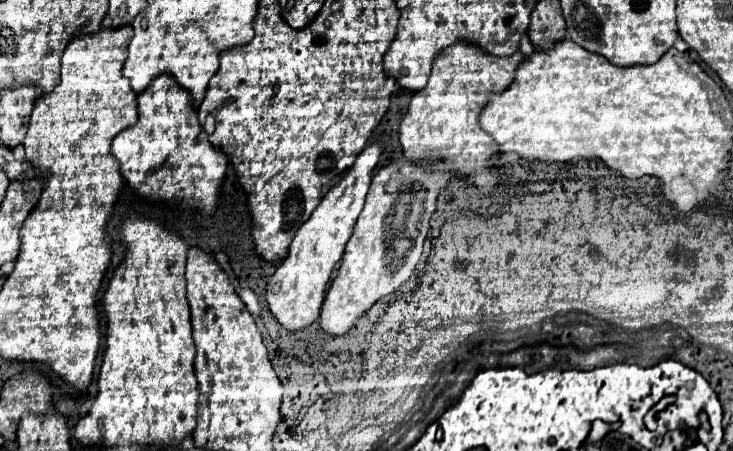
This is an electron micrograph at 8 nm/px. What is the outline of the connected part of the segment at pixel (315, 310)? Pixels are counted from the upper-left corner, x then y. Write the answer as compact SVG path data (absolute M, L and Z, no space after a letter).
M375 141L365 147L365 151L357 157L349 173L321 199L319 207L313 211L309 221L303 223L303 227L299 227L287 259L269 279L265 293L269 311L287 331L291 333L303 331L317 321L321 303L325 299L327 283L331 279L335 265L343 257L345 245L353 233L353 225L363 209L365 195L371 183L371 173L379 161L379 155L381 155L381 141Z

